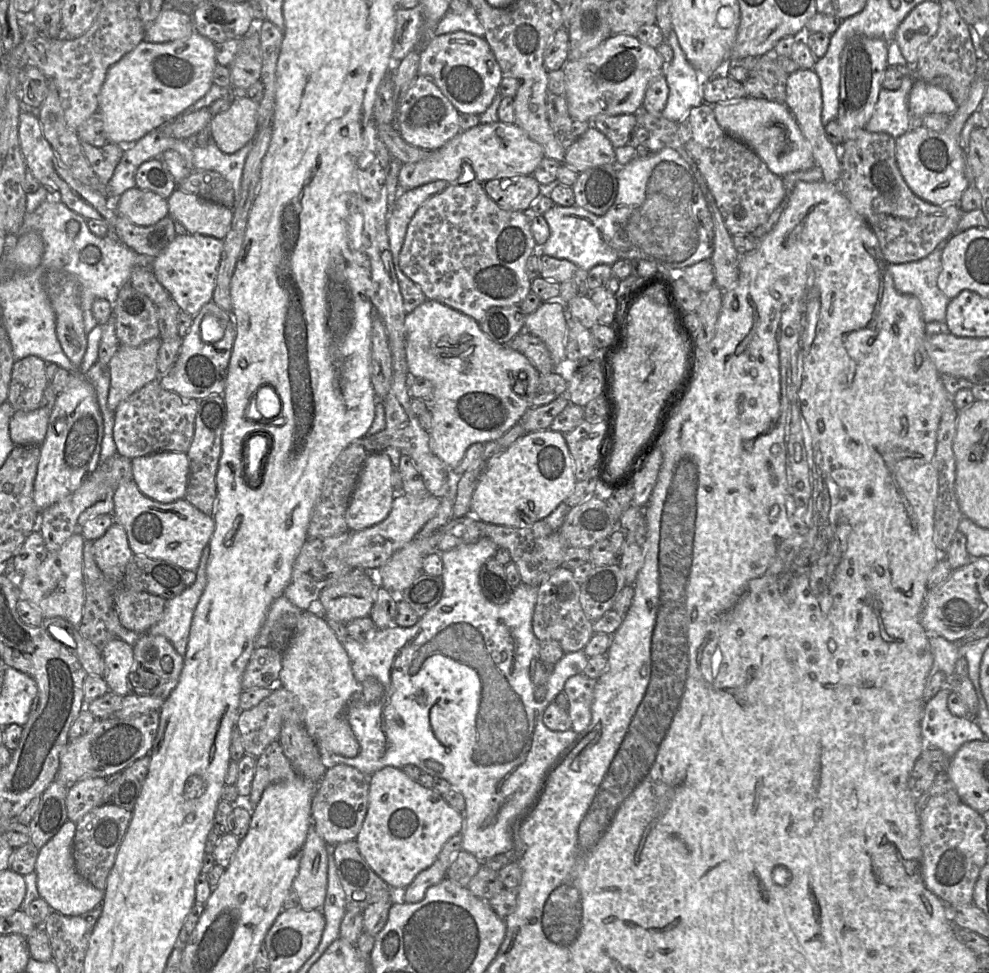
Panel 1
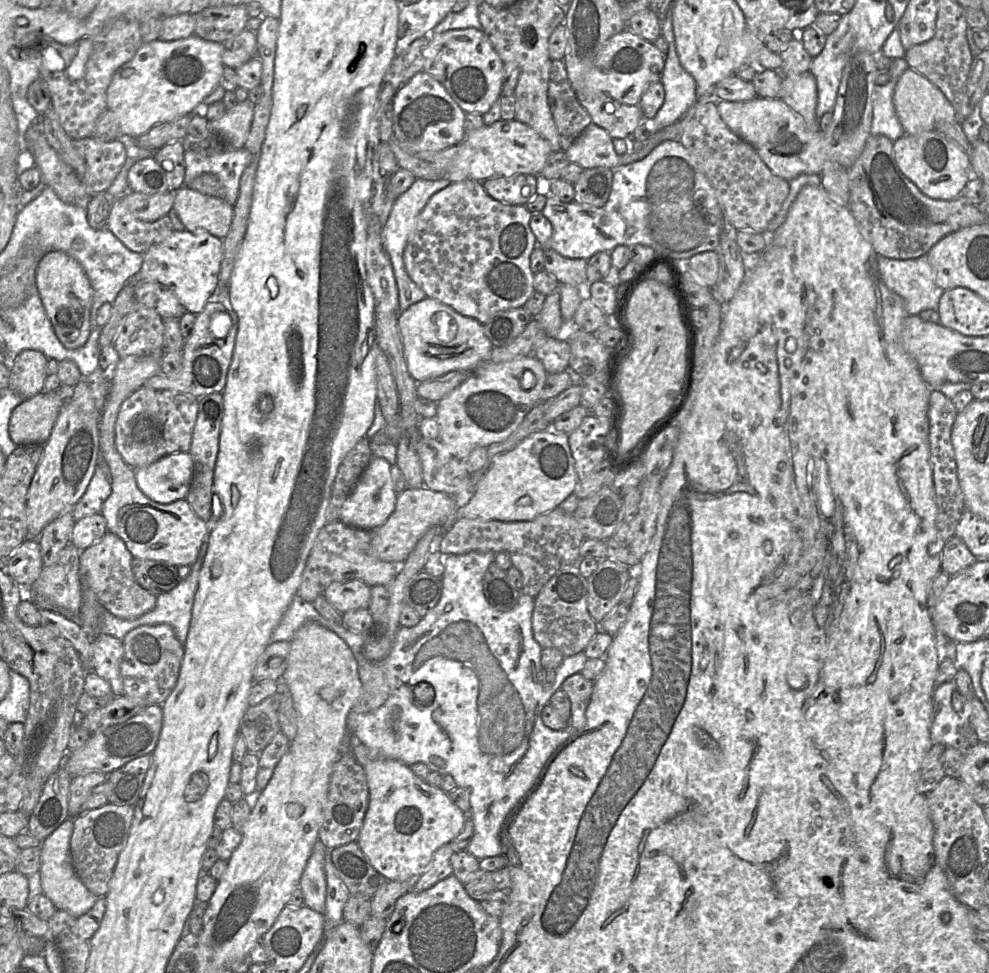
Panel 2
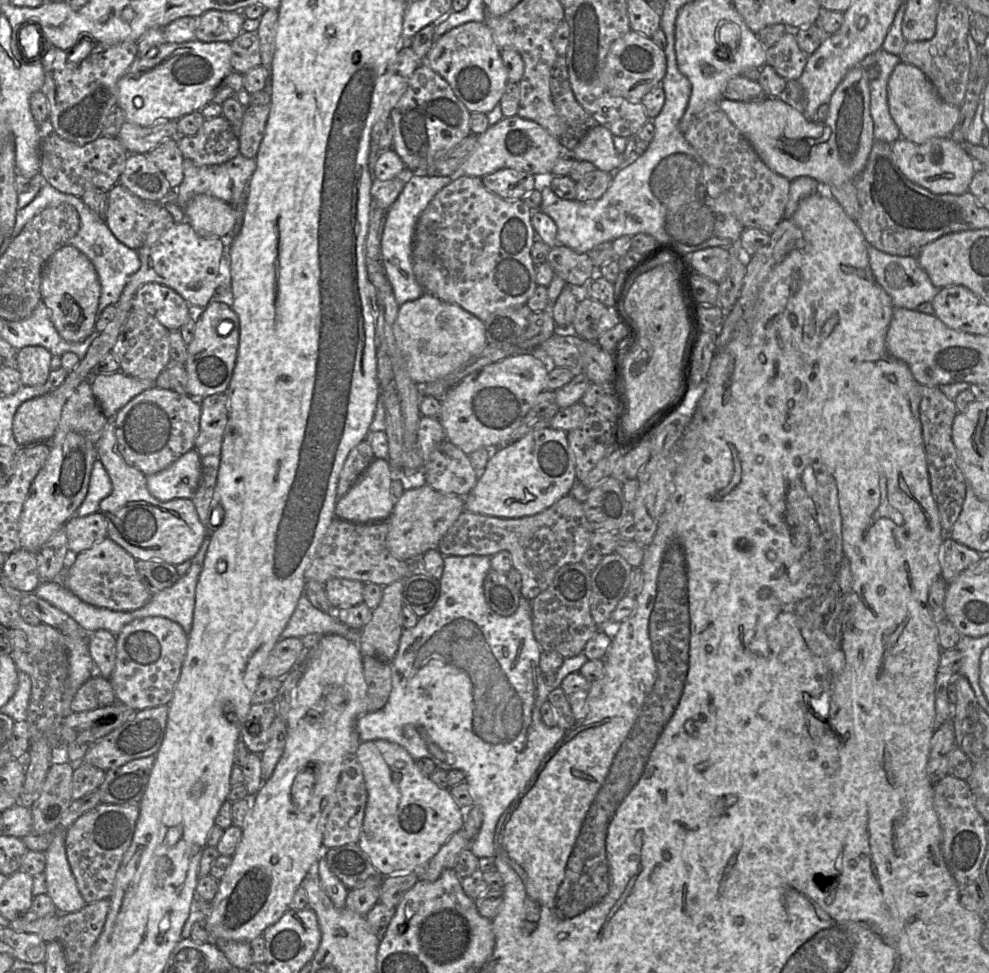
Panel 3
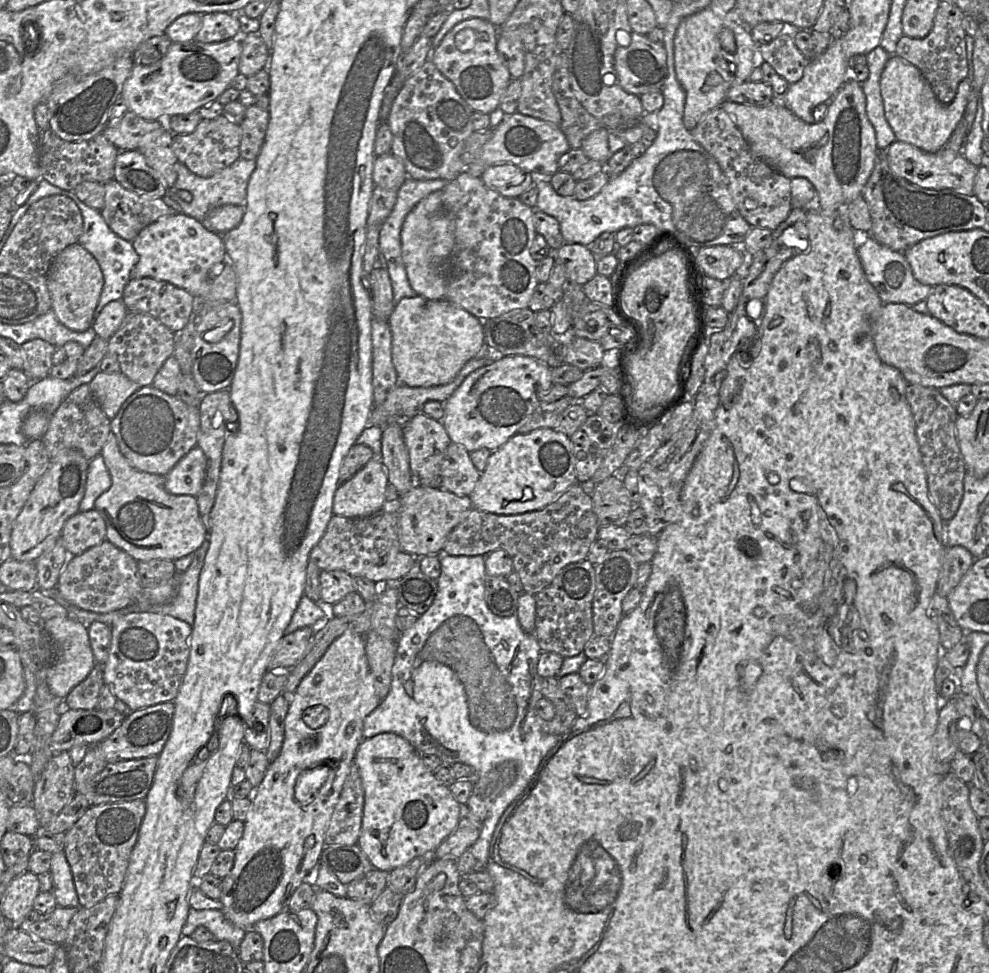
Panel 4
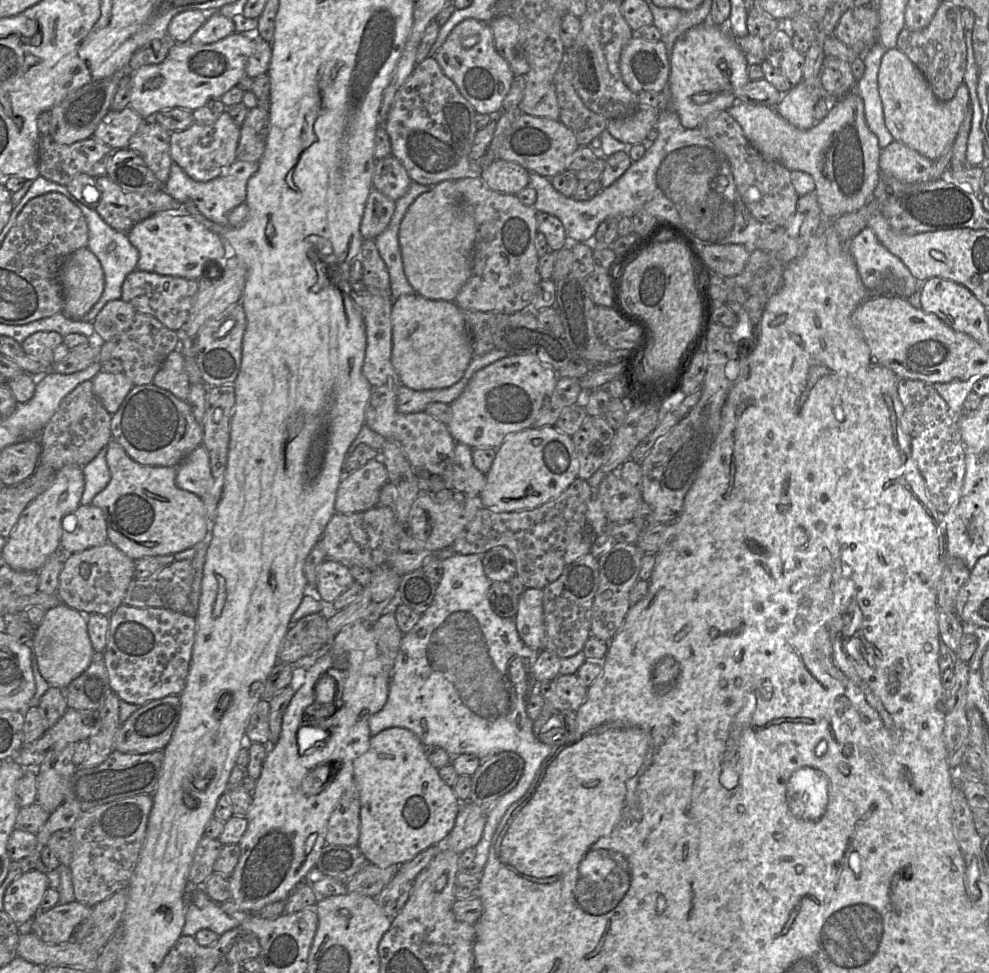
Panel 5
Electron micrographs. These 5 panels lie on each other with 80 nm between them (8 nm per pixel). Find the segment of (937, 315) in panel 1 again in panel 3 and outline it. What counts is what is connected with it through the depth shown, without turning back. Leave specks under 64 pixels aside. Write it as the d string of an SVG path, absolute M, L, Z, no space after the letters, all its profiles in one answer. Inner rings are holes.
M869 245L868 258L876 281L891 297L894 308L915 310L921 303L931 303L940 290L932 284L930 277L920 267L916 257L893 256Z

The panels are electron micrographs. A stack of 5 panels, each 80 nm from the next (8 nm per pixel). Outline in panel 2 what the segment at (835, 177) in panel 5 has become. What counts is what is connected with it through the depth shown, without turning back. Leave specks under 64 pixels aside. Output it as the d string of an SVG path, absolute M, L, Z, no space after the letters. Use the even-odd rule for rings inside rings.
M861 52L846 63L833 107L833 120L827 131L812 131L803 118L795 113L781 98L756 97L749 101L719 101L717 108L727 127L758 153L766 166L777 176L787 181L801 174L821 174L826 161L833 161L848 169L862 153L867 138L871 135L873 89L878 68L875 55Z

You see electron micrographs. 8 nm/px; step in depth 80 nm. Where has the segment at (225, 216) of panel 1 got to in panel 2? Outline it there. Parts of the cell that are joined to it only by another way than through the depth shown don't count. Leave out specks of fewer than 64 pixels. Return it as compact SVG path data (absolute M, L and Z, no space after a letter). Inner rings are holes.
M182 185L173 192L172 209L190 232L207 232L223 239L231 226L234 207L216 196L202 194Z

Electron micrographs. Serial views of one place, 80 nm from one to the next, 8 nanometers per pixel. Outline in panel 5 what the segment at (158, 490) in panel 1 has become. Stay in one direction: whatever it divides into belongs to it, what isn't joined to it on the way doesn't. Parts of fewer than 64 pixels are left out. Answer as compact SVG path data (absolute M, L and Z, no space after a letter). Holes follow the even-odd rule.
M200 445L177 466L176 485L182 490L203 497L213 483L208 451Z

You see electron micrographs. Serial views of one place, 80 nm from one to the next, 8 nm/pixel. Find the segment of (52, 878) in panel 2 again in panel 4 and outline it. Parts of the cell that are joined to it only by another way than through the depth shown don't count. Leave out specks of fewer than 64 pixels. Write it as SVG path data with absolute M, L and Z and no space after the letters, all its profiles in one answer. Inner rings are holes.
M64 850L51 853L50 873L53 878L52 892L56 903L61 907L80 907L73 875Z

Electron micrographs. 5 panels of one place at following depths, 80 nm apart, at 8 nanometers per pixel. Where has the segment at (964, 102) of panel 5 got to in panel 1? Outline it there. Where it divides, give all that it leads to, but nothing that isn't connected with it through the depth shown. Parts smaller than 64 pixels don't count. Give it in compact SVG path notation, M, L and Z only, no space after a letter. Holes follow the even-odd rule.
M916 79L908 96L909 118L914 125L921 125L923 117L930 113L952 115L958 105L950 94L938 86Z

